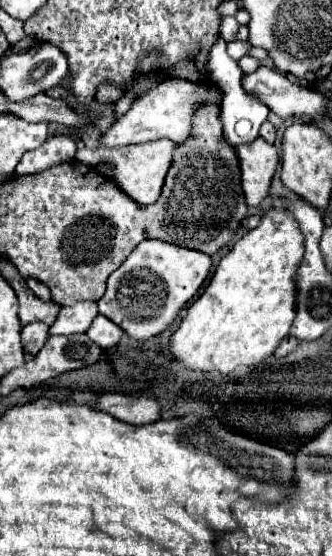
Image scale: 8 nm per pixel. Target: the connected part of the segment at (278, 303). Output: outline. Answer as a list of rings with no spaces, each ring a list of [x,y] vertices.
[[[271,208],[259,226],[249,230],[233,250],[221,258],[209,286],[187,308],[179,330],[173,332],[169,342],[173,356],[191,370],[219,370],[221,374],[231,374],[237,366],[257,366],[271,356],[279,342],[289,336],[289,328],[295,320],[295,274],[305,252],[303,240],[293,214],[287,214],[283,208]]]

